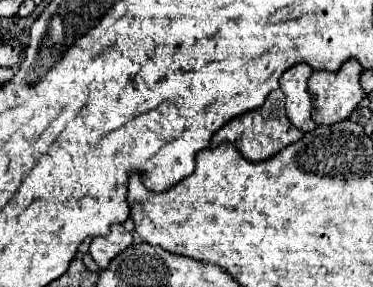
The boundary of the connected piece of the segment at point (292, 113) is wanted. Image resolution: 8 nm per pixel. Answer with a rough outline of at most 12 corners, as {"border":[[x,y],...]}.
{"border":[[306,64],[288,68],[280,78],[284,112],[302,132],[316,128]]}

